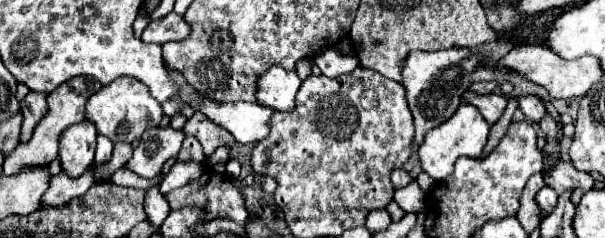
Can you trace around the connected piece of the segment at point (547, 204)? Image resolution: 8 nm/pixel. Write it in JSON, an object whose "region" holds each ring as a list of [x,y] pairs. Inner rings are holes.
{"region":[[[543,187],[535,195],[535,201],[537,201],[537,207],[539,207],[539,211],[541,211],[544,219],[547,215],[551,215],[551,211],[555,209],[555,205],[557,205],[557,193],[551,187]]]}

